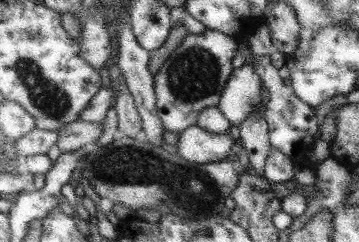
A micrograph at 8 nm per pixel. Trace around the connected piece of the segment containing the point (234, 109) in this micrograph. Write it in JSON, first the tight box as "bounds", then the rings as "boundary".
{"bounds":[217,63,263,126],"boundary":[[[244,63],[228,79],[217,106],[233,126],[244,124],[262,100],[263,80],[255,67]]]}

